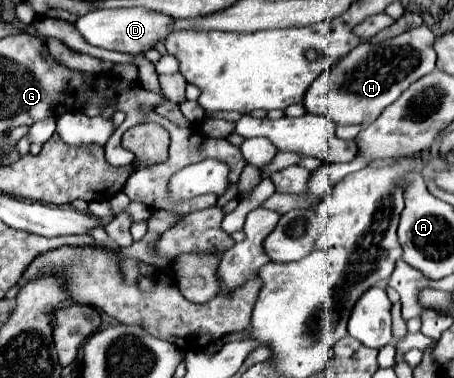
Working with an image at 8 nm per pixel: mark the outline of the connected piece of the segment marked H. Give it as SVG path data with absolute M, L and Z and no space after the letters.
M423 24L419 28L411 28L391 40L379 44L359 44L353 48L341 62L327 72L323 72L307 90L303 106L311 114L321 114L333 120L335 124L371 124L391 102L395 102L413 82L423 78L425 74L435 70L435 52L431 48L435 34Z

